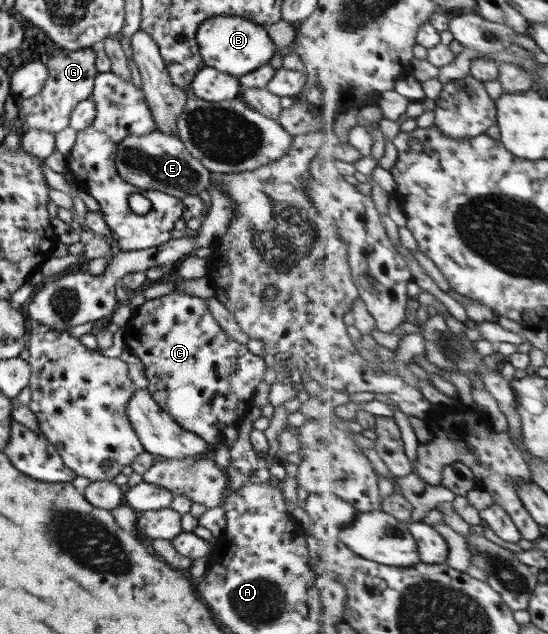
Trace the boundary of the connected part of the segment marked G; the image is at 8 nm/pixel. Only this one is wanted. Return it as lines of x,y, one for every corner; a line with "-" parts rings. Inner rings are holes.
94,48
83,51
65,51
63,49
59,54
49,58
46,64
49,78
47,78
45,86
41,88
39,95
19,99
21,117
25,118
24,129
37,128
56,135
57,132
69,127
71,114
77,104
86,100
93,92
94,82
99,74
97,66
95,66
95,59
97,59
97,52

